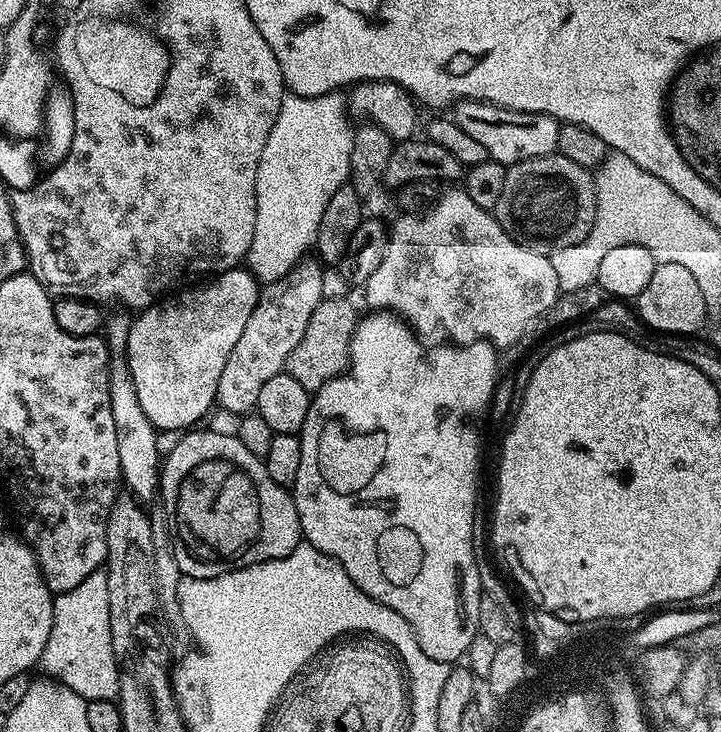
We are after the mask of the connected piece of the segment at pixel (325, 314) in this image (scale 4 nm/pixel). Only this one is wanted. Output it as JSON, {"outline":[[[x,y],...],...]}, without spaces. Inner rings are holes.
{"outline":[[[348,298],[321,300],[318,310],[310,314],[310,323],[302,333],[298,346],[290,350],[286,370],[290,378],[295,378],[309,394],[315,394],[322,386],[326,386],[326,382],[330,382],[347,369],[350,342],[354,338],[354,330],[358,323],[356,308],[350,301]]]}

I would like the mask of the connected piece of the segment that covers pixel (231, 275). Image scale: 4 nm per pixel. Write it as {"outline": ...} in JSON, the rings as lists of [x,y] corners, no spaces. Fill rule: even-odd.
{"outline":[[[247,267],[231,268],[229,272],[213,275],[209,280],[212,280],[209,284],[204,284],[201,288],[192,288],[181,296],[169,295],[165,308],[153,306],[143,309],[137,315],[140,317],[137,320],[133,319],[128,329],[126,359],[134,390],[138,394],[138,402],[142,402],[146,418],[150,418],[152,425],[161,433],[179,433],[181,430],[191,429],[199,425],[196,423],[214,408],[218,378],[222,378],[226,358],[230,358],[230,350],[234,350],[238,338],[242,338],[242,330],[250,314],[254,314],[254,306],[260,297],[262,285]]]}

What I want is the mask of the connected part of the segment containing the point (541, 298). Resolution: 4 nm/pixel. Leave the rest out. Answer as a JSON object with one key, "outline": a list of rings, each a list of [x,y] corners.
{"outline":[[[452,186],[449,188],[452,188],[449,192],[441,191],[435,203],[423,214],[401,215],[399,217],[401,220],[396,225],[391,225],[386,254],[382,254],[382,262],[378,265],[378,270],[374,270],[374,274],[370,274],[367,284],[363,285],[362,292],[364,292],[365,298],[368,299],[369,309],[387,310],[399,316],[401,320],[411,325],[416,335],[421,338],[427,338],[429,341],[432,339],[432,342],[445,340],[456,346],[486,340],[497,349],[509,348],[512,344],[520,343],[522,334],[526,334],[528,327],[532,324],[539,325],[540,320],[547,317],[548,312],[560,299],[562,293],[558,286],[558,277],[555,274],[554,266],[551,259],[543,251],[519,244],[513,236],[506,234],[506,230],[502,230],[502,226],[496,221],[495,215],[489,209],[474,206],[474,201],[464,193],[463,187]]]}

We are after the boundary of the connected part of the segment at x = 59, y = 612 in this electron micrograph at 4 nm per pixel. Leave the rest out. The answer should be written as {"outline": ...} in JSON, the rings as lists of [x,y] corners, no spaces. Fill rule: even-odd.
{"outline":[[[101,570],[78,582],[74,590],[59,593],[54,600],[50,638],[39,663],[51,679],[64,684],[86,701],[116,700],[120,690],[121,665],[112,649],[108,573]],[[117,660],[117,664],[116,664]]]}

